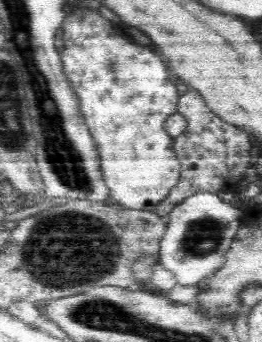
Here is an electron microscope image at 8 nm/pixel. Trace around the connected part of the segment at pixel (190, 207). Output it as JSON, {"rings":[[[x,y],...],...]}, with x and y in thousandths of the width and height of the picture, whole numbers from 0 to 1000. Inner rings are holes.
{"rings":[[[767,558],[706,579],[637,637],[603,772],[668,804],[698,839],[775,825],[851,781],[908,664],[927,652],[927,632],[927,611],[859,591],[828,564]]]}

